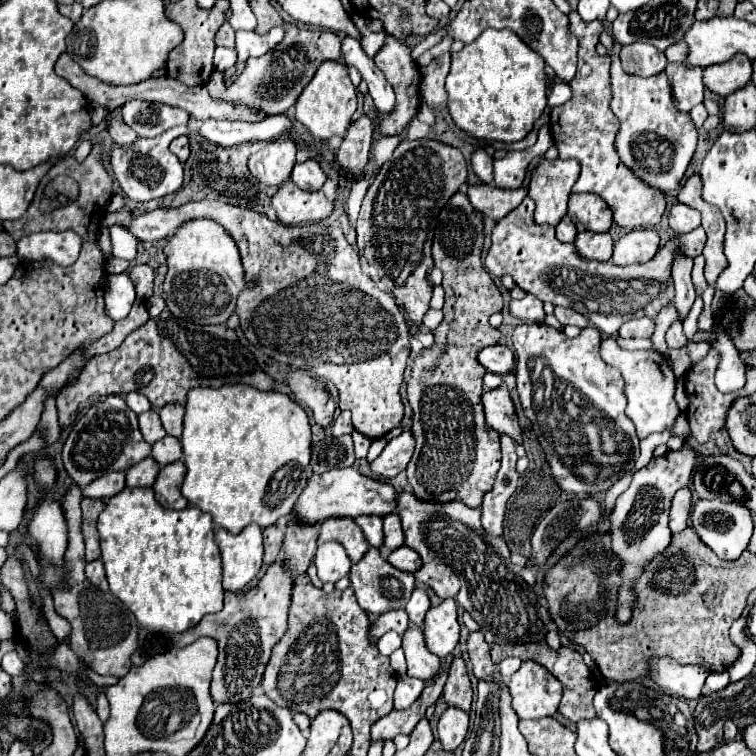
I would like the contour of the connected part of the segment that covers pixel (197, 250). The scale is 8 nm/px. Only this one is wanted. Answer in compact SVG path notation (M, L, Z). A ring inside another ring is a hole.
M190 219L190 221L186 221L168 239L164 253L168 259L168 275L164 279L164 299L166 299L168 311L178 319L188 319L190 323L198 323L198 325L222 325L234 313L238 293L244 291L246 287L256 285L256 281L246 283L244 267L240 261L240 251L236 247L234 239L230 237L230 233L224 227L220 227L220 223L216 223L212 219Z

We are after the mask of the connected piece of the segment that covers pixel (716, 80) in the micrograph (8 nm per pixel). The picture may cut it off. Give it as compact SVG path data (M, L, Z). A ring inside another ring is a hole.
M736 55L728 63L716 63L704 69L704 85L716 95L730 95L750 83L752 61L746 55Z

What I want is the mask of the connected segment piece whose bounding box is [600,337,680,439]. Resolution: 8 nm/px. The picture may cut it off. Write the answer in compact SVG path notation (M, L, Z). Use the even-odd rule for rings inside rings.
M606 337L602 341L600 353L602 353L602 359L608 365L618 367L626 379L626 397L628 397L626 415L636 425L638 437L644 439L652 433L672 427L676 417L680 415L680 409L674 401L676 377L674 377L670 365L666 363L666 359L658 351L626 351L626 349L618 347L614 337Z

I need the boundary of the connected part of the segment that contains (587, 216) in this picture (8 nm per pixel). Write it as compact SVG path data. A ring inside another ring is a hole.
M570 195L568 215L578 231L606 233L612 225L612 213L608 211L608 205L596 195Z

